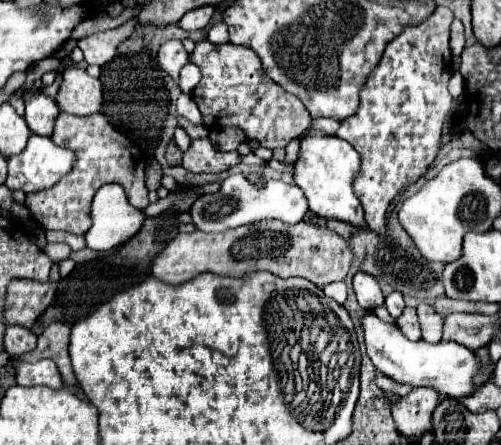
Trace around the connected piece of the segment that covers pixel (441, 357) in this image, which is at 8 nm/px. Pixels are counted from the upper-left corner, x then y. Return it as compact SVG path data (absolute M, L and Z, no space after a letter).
M364 312L360 326L364 330L364 342L366 342L366 354L388 378L400 382L400 384L412 384L412 386L430 386L438 390L440 394L452 396L452 398L462 398L466 394L472 394L476 386L472 384L474 374L480 370L478 358L472 354L462 344L454 342L438 342L438 344L428 344L424 340L410 342L396 324L380 320L374 312Z

